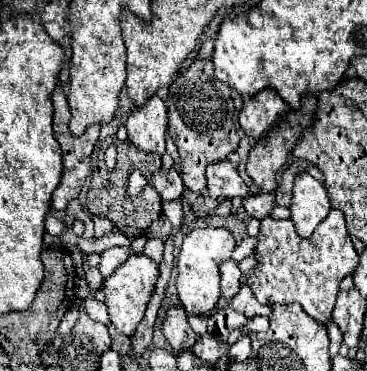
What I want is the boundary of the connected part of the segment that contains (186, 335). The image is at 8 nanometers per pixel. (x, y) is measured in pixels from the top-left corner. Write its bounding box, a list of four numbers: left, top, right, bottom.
[163,308,199,352]

